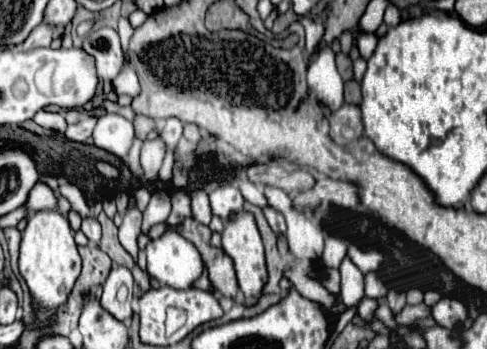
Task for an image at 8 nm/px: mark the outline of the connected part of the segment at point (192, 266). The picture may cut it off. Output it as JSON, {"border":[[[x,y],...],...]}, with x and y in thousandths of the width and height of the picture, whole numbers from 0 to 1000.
{"border":[[[355,662],[339,668],[339,679],[310,685],[298,725],[302,782],[355,828],[388,828],[417,777],[413,731],[396,713],[396,696]]]}

